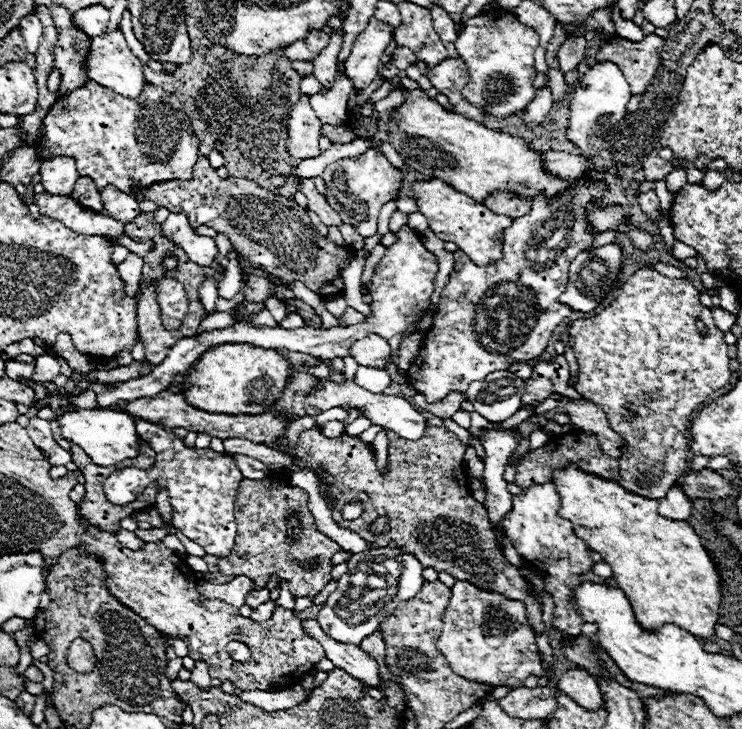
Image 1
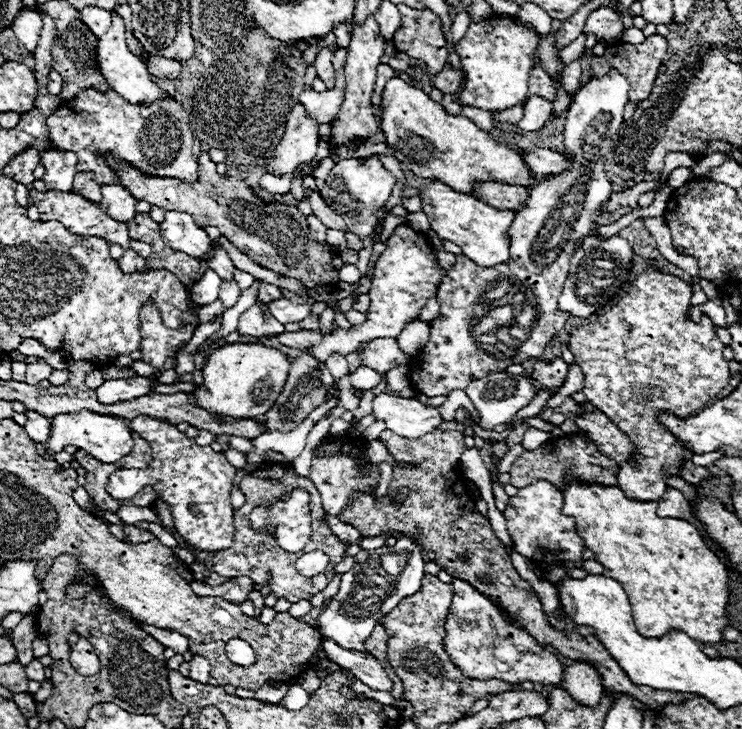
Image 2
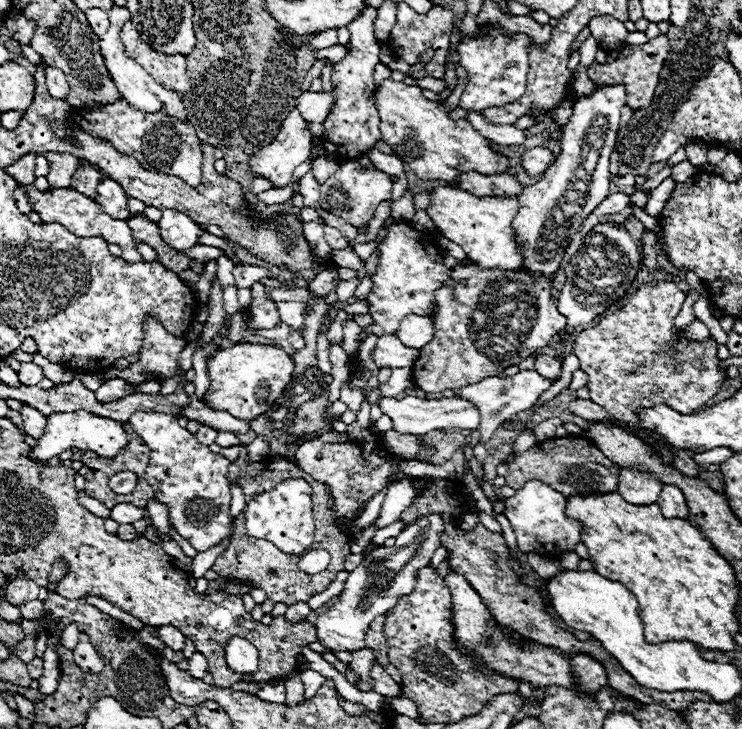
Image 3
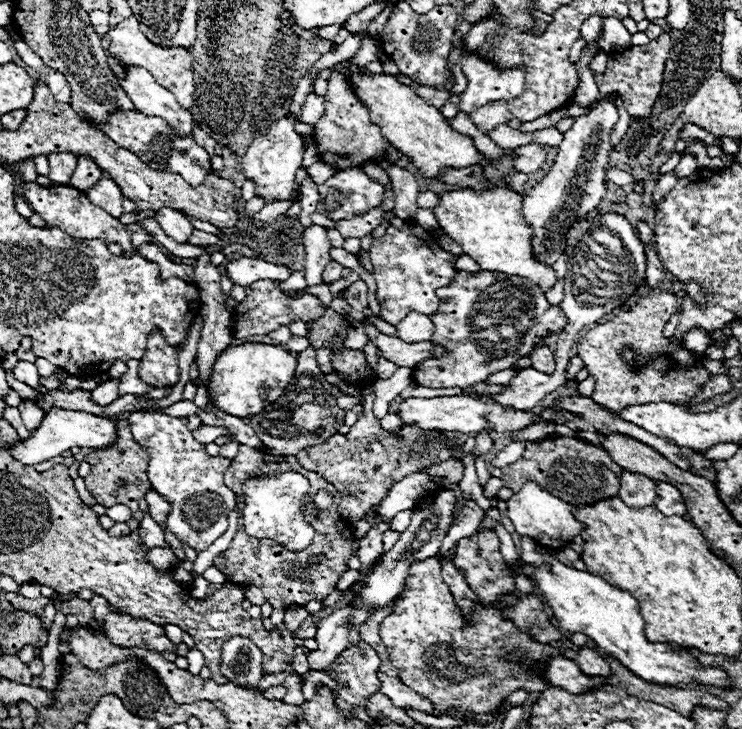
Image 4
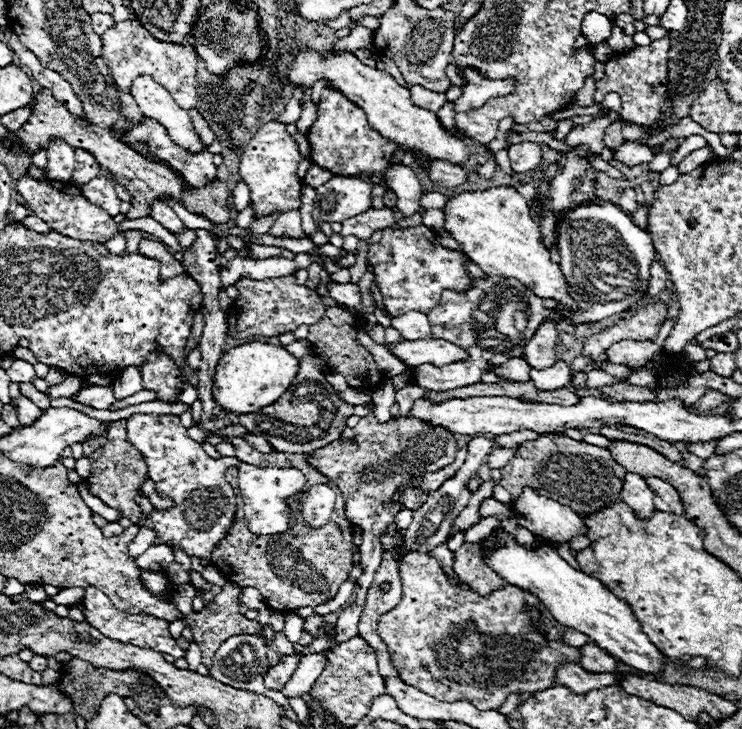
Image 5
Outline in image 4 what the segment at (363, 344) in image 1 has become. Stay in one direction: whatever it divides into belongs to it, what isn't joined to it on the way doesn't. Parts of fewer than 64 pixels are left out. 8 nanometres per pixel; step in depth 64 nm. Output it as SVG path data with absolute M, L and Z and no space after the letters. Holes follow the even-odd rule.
M380 334L380 340L376 346L380 348L384 358L396 362L398 366L406 366L406 368L414 368L432 356L440 358L440 356L448 354L448 350L444 346L436 346L430 340L424 340L418 344L408 344L408 342L402 342L398 336L390 338L386 334Z

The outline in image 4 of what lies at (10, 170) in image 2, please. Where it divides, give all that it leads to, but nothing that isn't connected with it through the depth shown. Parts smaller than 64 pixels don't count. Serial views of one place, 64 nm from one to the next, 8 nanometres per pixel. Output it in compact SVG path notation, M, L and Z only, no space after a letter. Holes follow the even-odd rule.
M28 158L28 160L20 162L16 168L18 168L18 172L22 174L24 182L34 182L34 180L38 178L38 174L36 174L36 168L34 168L34 162L32 162L32 158Z

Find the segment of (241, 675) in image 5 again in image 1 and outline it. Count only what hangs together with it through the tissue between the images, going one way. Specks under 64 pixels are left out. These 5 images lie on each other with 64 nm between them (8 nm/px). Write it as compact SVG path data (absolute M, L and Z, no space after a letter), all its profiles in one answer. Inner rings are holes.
M230 642L226 646L226 650L232 656L232 660L236 660L236 662L246 662L250 658L250 654L252 654L250 648L246 644L242 644L242 642Z

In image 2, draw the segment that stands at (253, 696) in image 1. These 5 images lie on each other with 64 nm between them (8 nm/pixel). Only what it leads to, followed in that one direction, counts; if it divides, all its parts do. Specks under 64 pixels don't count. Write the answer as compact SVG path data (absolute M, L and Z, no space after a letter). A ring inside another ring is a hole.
M292 686L284 696L284 700L280 702L280 706L286 706L288 710L300 710L302 706L308 704L308 698L310 694L306 694L306 690L302 690L300 686Z

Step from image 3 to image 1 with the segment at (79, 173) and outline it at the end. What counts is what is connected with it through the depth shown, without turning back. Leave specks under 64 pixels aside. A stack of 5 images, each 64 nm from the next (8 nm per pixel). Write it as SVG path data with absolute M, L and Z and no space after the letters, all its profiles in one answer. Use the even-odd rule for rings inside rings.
M80 176L78 182L74 184L74 200L82 202L82 206L92 208L102 212L102 198L100 198L100 190L94 186L94 180L88 176Z

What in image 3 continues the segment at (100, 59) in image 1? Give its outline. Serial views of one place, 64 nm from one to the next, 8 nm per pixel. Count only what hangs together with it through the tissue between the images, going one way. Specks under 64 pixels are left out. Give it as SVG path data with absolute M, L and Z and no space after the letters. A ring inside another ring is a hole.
M114 4L108 14L110 14L110 28L108 28L108 32L104 36L100 36L100 50L102 50L102 56L104 56L106 68L108 68L110 76L112 76L112 80L114 80L114 84L118 86L118 92L126 98L126 102L130 106L134 106L134 108L138 108L142 112L154 114L154 112L160 112L164 108L168 116L176 116L178 120L186 120L188 112L186 112L182 100L178 98L178 94L172 92L172 90L166 90L164 86L160 86L140 64L136 64L134 60L130 60L124 54L124 50L122 50L122 46L118 42L118 32L120 32L122 24L130 18L130 12L126 8L120 8L120 6Z

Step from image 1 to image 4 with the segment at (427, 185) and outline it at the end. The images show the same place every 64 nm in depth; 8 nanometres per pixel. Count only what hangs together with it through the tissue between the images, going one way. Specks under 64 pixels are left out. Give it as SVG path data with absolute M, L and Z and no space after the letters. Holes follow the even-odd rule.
M494 188L486 192L476 190L452 190L440 194L440 202L434 208L440 228L462 246L464 254L480 264L488 272L504 272L510 276L524 276L548 292L558 282L552 266L546 266L534 258L532 252L532 226L522 216L522 196L510 188Z

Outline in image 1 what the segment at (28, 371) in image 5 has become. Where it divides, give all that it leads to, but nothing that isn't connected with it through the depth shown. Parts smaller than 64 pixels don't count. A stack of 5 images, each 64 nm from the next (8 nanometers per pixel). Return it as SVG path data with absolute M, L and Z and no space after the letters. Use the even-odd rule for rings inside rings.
M40 356L40 358L36 358L36 368L34 368L34 374L30 376L30 380L34 380L34 382L48 382L56 374L60 374L60 366L58 366L56 358Z

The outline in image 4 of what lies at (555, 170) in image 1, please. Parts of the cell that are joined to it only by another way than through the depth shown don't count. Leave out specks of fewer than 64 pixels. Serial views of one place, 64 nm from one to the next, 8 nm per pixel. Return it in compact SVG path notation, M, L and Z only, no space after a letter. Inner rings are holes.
M526 144L526 146L518 146L514 148L514 168L516 172L536 172L546 160L546 152L542 146L538 144Z

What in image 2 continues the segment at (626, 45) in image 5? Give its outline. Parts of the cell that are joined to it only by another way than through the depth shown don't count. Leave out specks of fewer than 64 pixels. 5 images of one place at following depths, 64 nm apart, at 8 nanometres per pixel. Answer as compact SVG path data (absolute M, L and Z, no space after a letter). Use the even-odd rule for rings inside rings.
M598 8L598 10L594 10L586 18L584 32L586 34L594 34L604 44L614 44L614 42L620 42L622 40L624 24L620 22L620 18L612 10Z

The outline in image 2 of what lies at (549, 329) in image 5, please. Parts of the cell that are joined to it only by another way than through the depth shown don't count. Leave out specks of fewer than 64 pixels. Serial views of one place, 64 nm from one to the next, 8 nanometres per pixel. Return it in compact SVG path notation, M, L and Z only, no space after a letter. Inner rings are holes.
M562 358L536 360L534 370L532 370L532 378L534 382L538 382L538 390L558 388L564 384L566 376L568 376L568 366Z

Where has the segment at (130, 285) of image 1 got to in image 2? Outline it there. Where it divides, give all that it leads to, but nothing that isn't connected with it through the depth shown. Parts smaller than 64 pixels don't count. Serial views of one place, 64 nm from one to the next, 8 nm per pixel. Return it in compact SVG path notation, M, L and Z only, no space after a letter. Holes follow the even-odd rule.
M30 190L30 204L34 204L40 212L40 220L48 222L48 220L58 220L62 222L70 232L74 234L98 234L100 238L106 238L110 244L120 244L124 248L124 255L118 260L120 268L125 273L132 273L138 268L142 268L146 264L146 260L142 256L138 256L134 250L130 248L130 234L128 234L128 226L126 222L118 222L114 218L110 218L108 214L104 214L98 204L86 200L84 196L76 194L76 192L60 192L60 190L48 190L48 192L38 192L38 190Z

